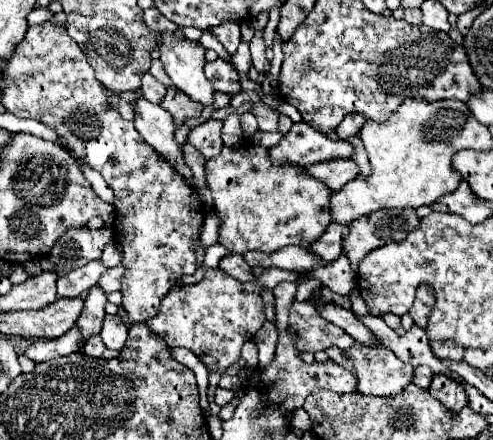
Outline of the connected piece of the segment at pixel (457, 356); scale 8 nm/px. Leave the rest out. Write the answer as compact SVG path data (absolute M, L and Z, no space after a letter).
M430 341L430 347L436 357L446 357L452 361L462 361L464 357L464 349L460 349L456 341Z

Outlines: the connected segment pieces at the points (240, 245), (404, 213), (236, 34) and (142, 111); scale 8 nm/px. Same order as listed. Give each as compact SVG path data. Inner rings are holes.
M250 141L236 149L224 147L220 155L208 159L206 181L220 219L218 243L232 253L274 253L286 245L310 247L330 225L328 201L332 191L314 177L308 177L304 169L272 165L268 149Z
M380 209L376 213L370 213L366 217L360 217L356 221L352 221L348 237L344 239L342 251L346 253L352 271L358 271L358 263L374 249L390 243L390 241L402 241L410 231L414 231L418 227L418 217L414 209Z
M222 23L218 27L212 27L210 29L212 35L216 35L216 39L224 45L224 49L234 55L236 49L238 49L238 43L240 43L240 25L236 23Z
M140 97L134 105L136 105L136 119L134 119L136 131L140 131L142 139L160 157L164 157L188 181L188 185L194 187L192 171L188 169L188 165L184 161L182 147L174 139L176 127L174 127L172 115L168 111L164 111L160 105L146 101L144 97Z

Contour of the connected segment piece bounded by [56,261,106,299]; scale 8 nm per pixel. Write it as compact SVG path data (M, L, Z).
M90 261L88 265L80 267L80 269L68 271L64 277L58 279L58 285L56 285L58 297L70 297L70 299L78 297L82 291L96 285L104 271L106 271L106 267L100 261Z

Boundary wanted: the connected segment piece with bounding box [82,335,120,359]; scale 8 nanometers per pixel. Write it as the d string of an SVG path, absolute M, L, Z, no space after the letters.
M100 335L90 337L90 339L86 341L86 345L82 347L82 351L84 351L86 355L90 355L90 357L100 357L100 359L116 359L116 357L120 355L120 351L108 349L108 347L102 343Z

